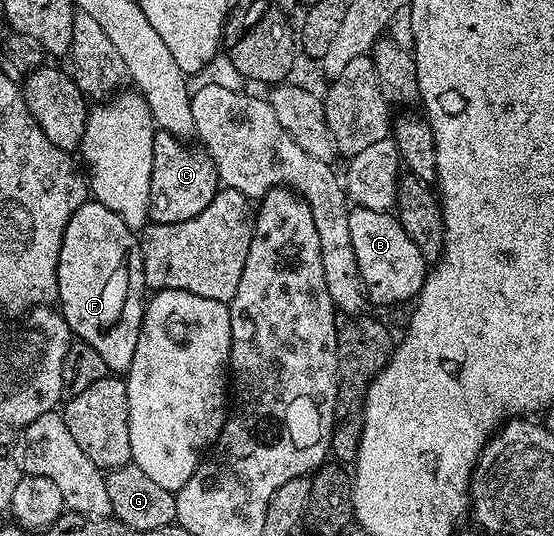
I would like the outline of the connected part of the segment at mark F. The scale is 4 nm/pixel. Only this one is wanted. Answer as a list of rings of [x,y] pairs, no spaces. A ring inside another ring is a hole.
[[[93,201],[80,205],[80,209],[72,213],[60,245],[56,303],[71,332],[81,342],[92,345],[92,349],[96,349],[96,353],[104,357],[104,365],[111,372],[125,373],[130,370],[132,357],[136,354],[136,341],[140,337],[142,312],[147,295],[139,236],[130,231],[128,225],[124,225],[124,221],[120,221],[116,213],[112,213],[112,209]]]

